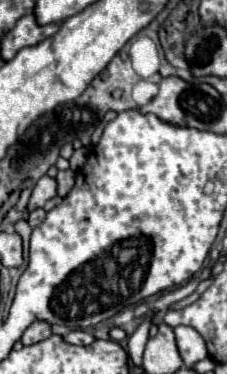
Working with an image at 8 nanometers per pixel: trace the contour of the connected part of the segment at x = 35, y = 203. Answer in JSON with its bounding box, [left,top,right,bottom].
[28,175,58,211]

